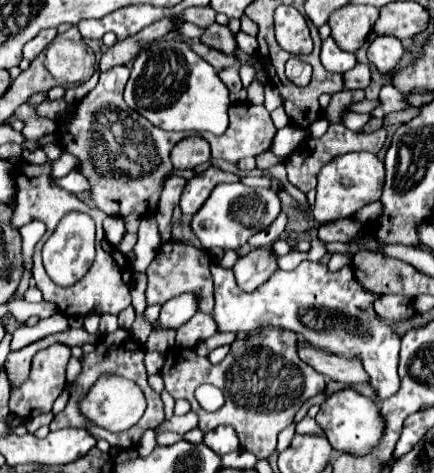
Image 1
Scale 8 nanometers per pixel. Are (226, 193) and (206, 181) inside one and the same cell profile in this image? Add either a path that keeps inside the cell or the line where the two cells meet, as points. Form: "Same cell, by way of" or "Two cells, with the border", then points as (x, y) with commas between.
Two cells, with the border (189, 220), (193, 219), (193, 216), (199, 212), (203, 204), (206, 204), (207, 198), (219, 184), (240, 181)

